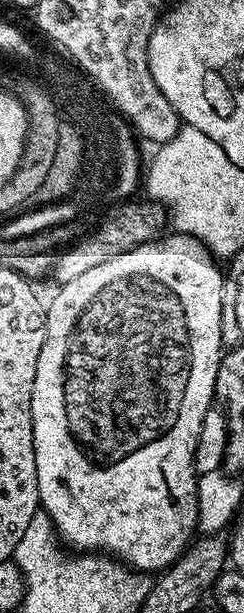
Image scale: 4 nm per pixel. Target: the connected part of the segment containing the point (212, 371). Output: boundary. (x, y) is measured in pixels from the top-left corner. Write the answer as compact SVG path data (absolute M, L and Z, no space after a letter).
M174 237L178 239L166 239L163 243L151 241L142 243L139 247L133 247L130 251L120 253L112 257L112 261L104 261L96 269L88 269L88 273L76 277L73 281L61 284L57 288L58 292L54 295L54 300L49 300L46 308L46 336L44 345L40 349L40 361L36 361L36 381L32 385L32 437L34 438L34 452L36 453L36 481L38 482L38 501L41 510L50 516L63 544L71 543L71 548L77 549L82 553L109 553L113 558L129 565L135 571L143 573L162 573L166 568L173 566L175 562L184 554L195 538L199 530L197 485L199 474L194 469L194 454L196 445L200 441L200 433L204 425L204 417L212 410L215 402L214 386L218 376L218 367L222 364L224 346L221 339L221 287L224 276L223 268L218 268L214 264L211 248L205 243L199 243L193 237Z

